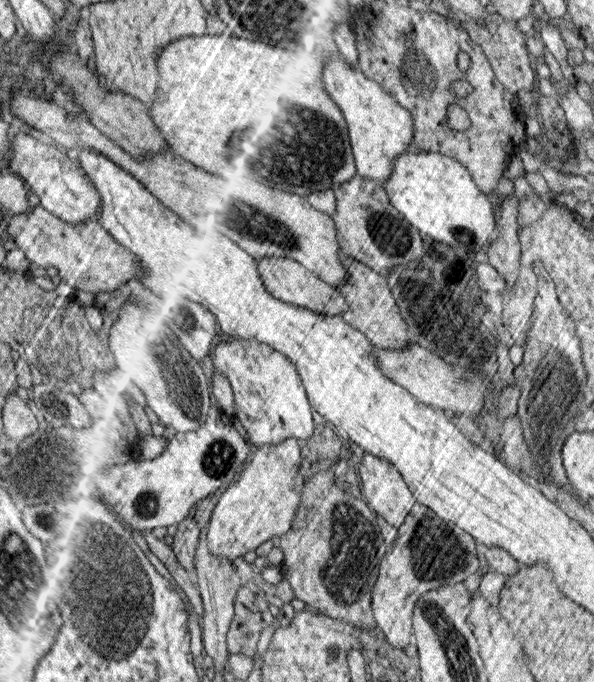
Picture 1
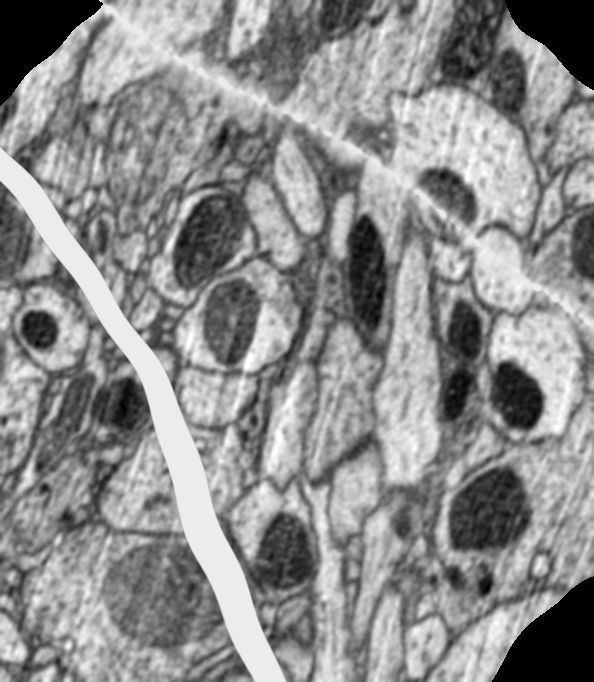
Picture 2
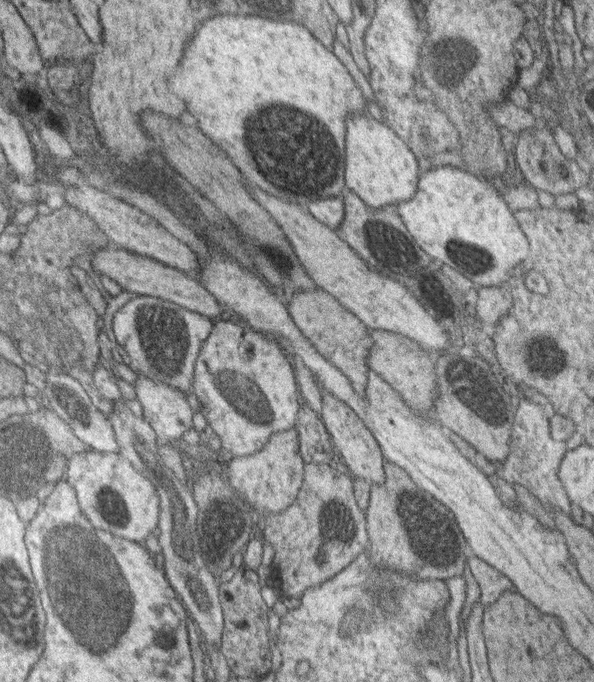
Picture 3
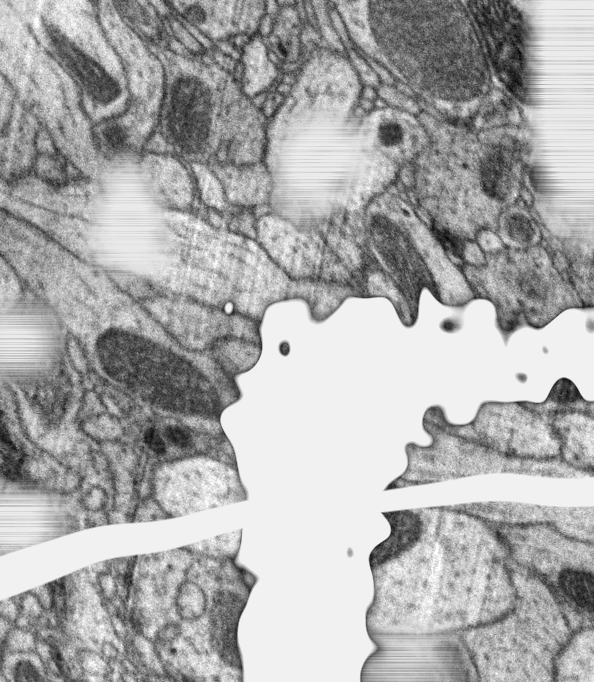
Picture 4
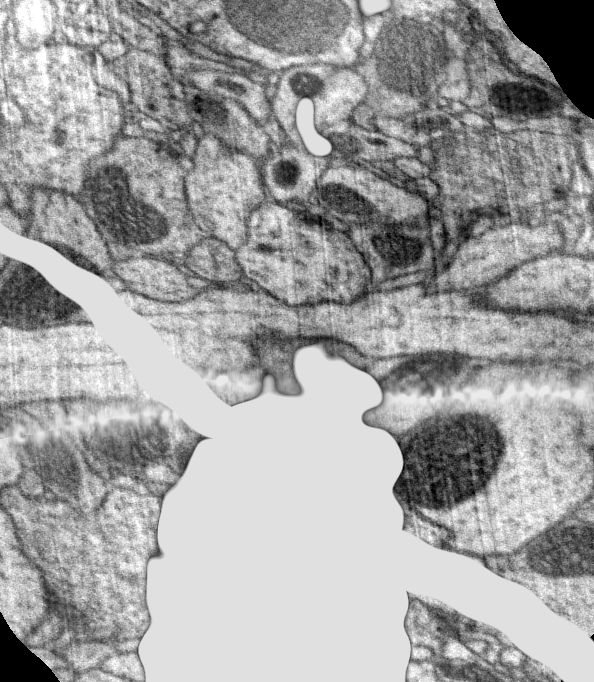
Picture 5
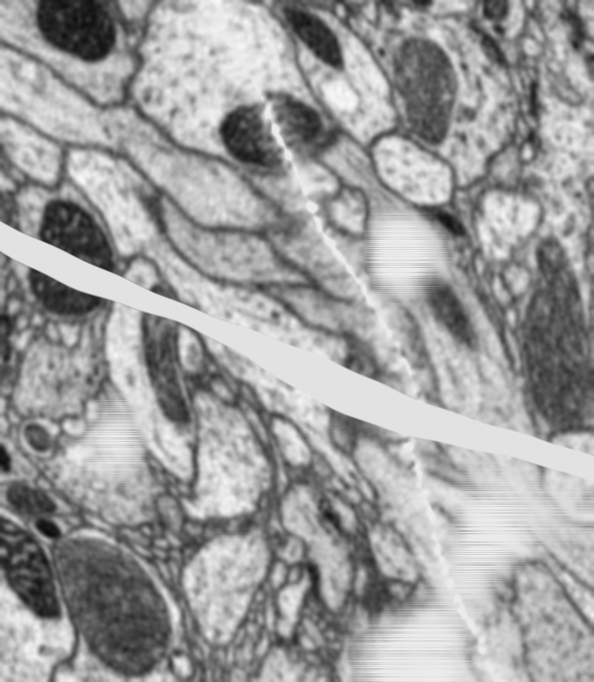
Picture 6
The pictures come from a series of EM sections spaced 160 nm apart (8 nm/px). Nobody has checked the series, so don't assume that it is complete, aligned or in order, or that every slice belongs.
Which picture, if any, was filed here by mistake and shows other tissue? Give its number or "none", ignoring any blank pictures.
none

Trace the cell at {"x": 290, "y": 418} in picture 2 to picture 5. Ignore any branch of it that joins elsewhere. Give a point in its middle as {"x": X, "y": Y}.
{"x": 155, "y": 279}

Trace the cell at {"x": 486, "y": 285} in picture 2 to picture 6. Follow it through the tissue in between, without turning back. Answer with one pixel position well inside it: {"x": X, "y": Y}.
{"x": 346, "y": 79}

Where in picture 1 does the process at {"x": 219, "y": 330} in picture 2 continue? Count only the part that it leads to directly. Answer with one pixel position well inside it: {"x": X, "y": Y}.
{"x": 271, "y": 403}

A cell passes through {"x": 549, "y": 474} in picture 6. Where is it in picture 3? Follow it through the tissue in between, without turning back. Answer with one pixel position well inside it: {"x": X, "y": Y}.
{"x": 587, "y": 473}

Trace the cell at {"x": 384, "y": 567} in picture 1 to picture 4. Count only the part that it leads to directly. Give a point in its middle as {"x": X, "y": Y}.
{"x": 123, "y": 135}

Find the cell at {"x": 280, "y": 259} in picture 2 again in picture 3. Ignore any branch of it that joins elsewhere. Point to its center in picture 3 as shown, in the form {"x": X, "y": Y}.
{"x": 139, "y": 275}

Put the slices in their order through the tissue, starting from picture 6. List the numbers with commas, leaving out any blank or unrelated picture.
6, 4, 1, 5, 3, 2

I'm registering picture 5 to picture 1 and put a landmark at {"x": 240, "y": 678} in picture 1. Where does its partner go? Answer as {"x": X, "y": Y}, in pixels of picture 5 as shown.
{"x": 109, "y": 38}

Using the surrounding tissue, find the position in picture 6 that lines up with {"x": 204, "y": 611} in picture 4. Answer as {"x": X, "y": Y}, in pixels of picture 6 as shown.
{"x": 447, "y": 104}

